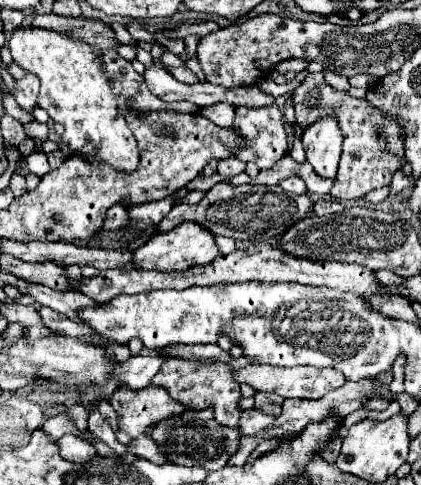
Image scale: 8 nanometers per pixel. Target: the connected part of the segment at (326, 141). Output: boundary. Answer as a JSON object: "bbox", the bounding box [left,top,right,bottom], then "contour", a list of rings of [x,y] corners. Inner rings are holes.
{"bbox":[302,117,342,177],"contour":[[[324,117],[316,125],[308,125],[302,143],[308,163],[322,177],[336,177],[342,153],[342,133],[336,117]]]}

